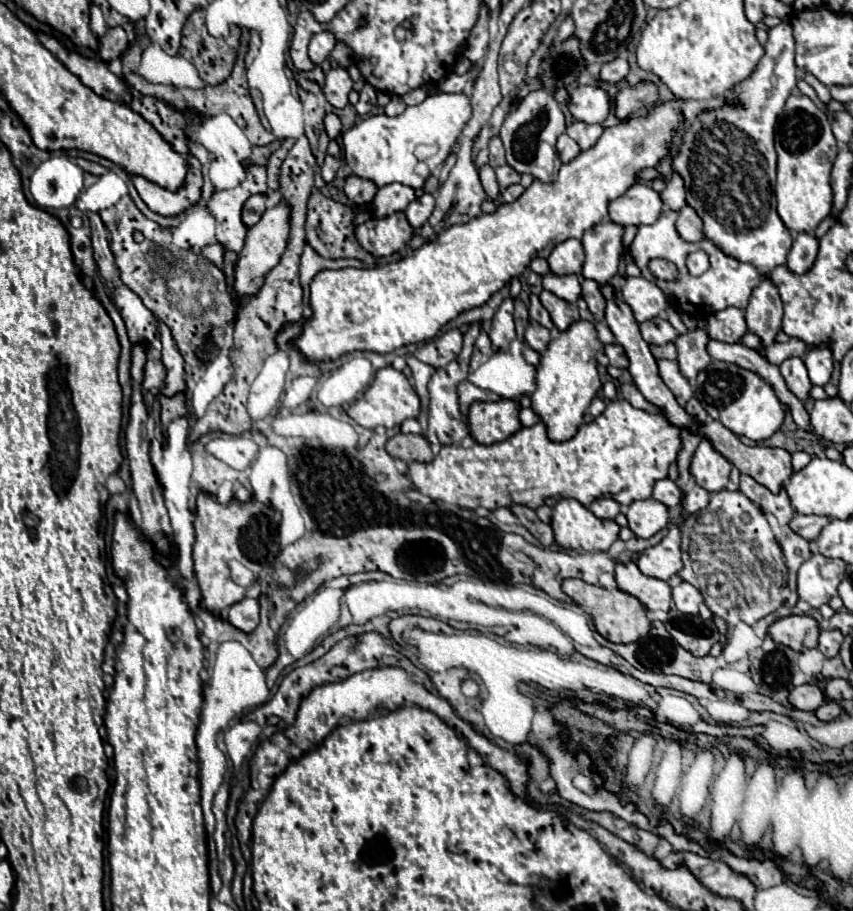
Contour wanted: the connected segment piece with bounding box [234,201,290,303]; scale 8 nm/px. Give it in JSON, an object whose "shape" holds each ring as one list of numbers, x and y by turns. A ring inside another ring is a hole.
{"shape":[[280,201,272,209,266,209,262,219,248,229,244,249,238,253,238,261,234,265,234,295,240,297,240,303,246,297,252,297,260,291,260,285,264,281,264,275,280,261,290,233,290,207]]}

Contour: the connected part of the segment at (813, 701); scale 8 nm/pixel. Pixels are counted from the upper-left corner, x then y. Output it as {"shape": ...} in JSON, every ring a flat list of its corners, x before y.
{"shape":[[798,685,790,691,790,703,802,711,816,711,824,703,824,693,816,685]]}

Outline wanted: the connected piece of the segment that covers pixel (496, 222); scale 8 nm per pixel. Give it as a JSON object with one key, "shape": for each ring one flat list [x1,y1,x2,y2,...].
{"shape":[[670,99,670,101,664,101,662,105,654,107,648,111,648,115,642,115,642,117,630,117,630,119,624,119,620,121,618,125,614,127,606,127,602,137,596,141,596,145,592,145,592,149,586,149,582,151,578,157,574,157,570,163,564,163,558,171,558,179,552,181,552,183,542,183,538,179,534,179,534,183,514,201,514,203,502,203,498,205,496,213,482,213,480,217,468,221,468,223,462,223,462,225,452,225,450,229,442,231,440,237,424,243,420,249,414,251,414,255,406,257,406,259,400,259,400,261,394,261,394,263,388,263,388,265,382,265,382,267,372,267,372,269,354,269,354,267,348,267,348,269,338,269,338,271,330,271,330,269,324,269,320,271,314,279,312,279,312,285,310,285,310,309,312,309,312,315,304,321,302,325,302,333,292,341,296,345,296,349,300,351,300,355,306,359,306,361,312,361,312,363,320,363,320,361,334,361,338,357,342,357,344,353,352,353,352,351,374,351,374,353,390,353,390,351,396,351,404,345,410,345,410,343,420,343,420,341,426,341,426,339,432,339,436,335,436,331,440,331,448,321,456,319,462,311,466,309,472,309,472,307,480,307,484,305,498,289,502,289,512,277,518,277,528,265,532,259,536,257,548,257,552,253,552,249,570,239,570,237,576,237,576,239,582,239,584,231,592,229,596,223,602,223,602,221,608,221,608,205,610,201,614,201,616,197,624,195,634,183,636,179,640,177,640,171,646,169,646,167,656,167,660,163,660,159,668,157,670,153,670,143,674,139,674,133,678,131,678,127,684,123,684,113,682,113,682,101,680,99]]}

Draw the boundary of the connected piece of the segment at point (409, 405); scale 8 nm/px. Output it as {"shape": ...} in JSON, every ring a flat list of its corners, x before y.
{"shape":[[382,367,376,371,376,377,372,381,372,385,368,387,368,391,350,405,348,415,362,427,366,429,376,429,376,427,396,427,406,419,414,419,420,413,420,397,416,395,414,387,410,385,410,381,406,379,406,375,402,371,396,371,394,367]]}

